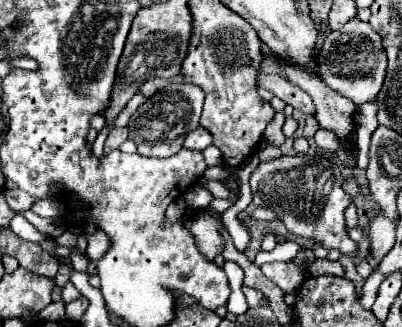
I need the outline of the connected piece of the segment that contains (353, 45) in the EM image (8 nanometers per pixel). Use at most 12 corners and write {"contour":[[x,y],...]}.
{"contour":[[360,19],[330,31],[318,73],[356,105],[386,75],[380,35]]}

